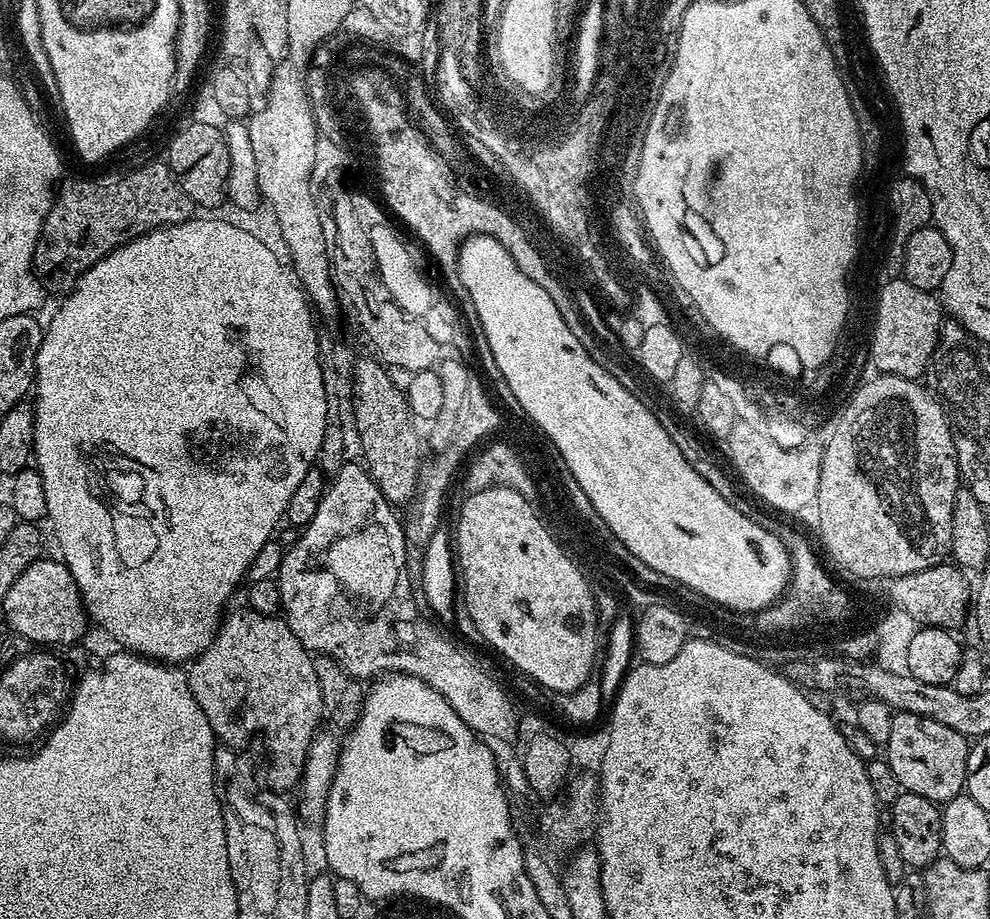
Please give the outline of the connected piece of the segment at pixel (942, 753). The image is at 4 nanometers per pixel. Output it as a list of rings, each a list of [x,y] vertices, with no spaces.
[[[897,712],[893,715],[886,745],[888,768],[903,791],[922,794],[922,798],[943,806],[965,791],[969,747],[965,736],[950,730],[950,726],[942,726],[942,722],[934,722],[934,718]]]

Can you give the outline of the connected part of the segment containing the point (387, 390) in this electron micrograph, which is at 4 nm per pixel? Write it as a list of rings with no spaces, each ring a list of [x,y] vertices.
[[[372,356],[359,361],[357,359],[353,363],[355,422],[365,467],[389,503],[404,506],[415,496],[419,487],[422,467],[420,456],[424,454],[424,438],[414,423],[410,428],[406,426],[406,422],[414,422],[415,417],[412,415],[405,391],[397,386],[391,373],[386,371],[388,370],[383,363]]]

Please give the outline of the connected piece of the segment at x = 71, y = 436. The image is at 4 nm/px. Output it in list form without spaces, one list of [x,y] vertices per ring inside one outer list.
[[[193,218],[193,219],[190,219],[190,220],[187,220],[187,221],[186,221],[186,222],[182,222],[182,223],[181,223],[181,224],[171,224],[171,225],[170,225],[170,226],[166,226],[166,227],[165,227],[165,228],[156,228],[156,229],[155,229],[155,230],[154,230],[154,231],[153,231],[153,232],[148,232],[148,233],[146,233],[146,234],[145,234],[145,236],[139,236],[139,237],[138,237],[138,238],[134,238],[134,239],[133,239],[133,240],[132,240],[132,241],[130,241],[130,242],[129,242],[129,244],[123,244],[123,245],[122,245],[122,247],[121,247],[121,248],[116,248],[116,249],[115,249],[115,250],[113,250],[113,251],[112,251],[112,252],[111,252],[111,253],[110,253],[110,254],[106,254],[106,258],[102,258],[102,259],[101,259],[101,260],[99,260],[99,261],[98,261],[98,263],[96,263],[96,264],[95,264],[95,265],[94,265],[94,266],[90,266],[90,270],[86,270],[86,271],[85,271],[85,272],[83,272],[83,274],[81,274],[81,275],[80,275],[80,280],[79,280],[79,282],[78,282],[78,283],[76,283],[76,287],[75,287],[75,288],[73,288],[73,289],[72,289],[72,291],[71,291],[71,292],[69,292],[69,293],[67,293],[67,295],[65,295],[65,296],[64,296],[64,297],[63,297],[63,299],[61,299],[61,300],[64,300],[64,301],[62,301],[62,302],[61,302],[61,304],[60,304],[60,309],[58,309],[58,310],[57,310],[57,312],[56,312],[56,313],[54,313],[54,314],[53,314],[53,316],[52,316],[52,321],[50,321],[50,322],[49,322],[49,324],[46,324],[46,327],[45,327],[45,328],[44,328],[44,337],[43,337],[43,338],[42,338],[42,342],[41,342],[41,343],[40,343],[40,345],[39,345],[39,346],[38,346],[38,354],[37,354],[37,355],[36,355],[36,378],[35,378],[35,381],[34,381],[34,397],[35,397],[35,396],[36,396],[36,400],[35,400],[35,399],[34,399],[34,407],[35,407],[35,409],[36,409],[36,425],[35,425],[35,426],[34,426],[34,446],[33,446],[33,447],[32,447],[32,454],[33,454],[33,457],[34,457],[34,467],[35,467],[35,469],[36,469],[36,471],[37,471],[37,472],[39,472],[39,473],[40,473],[40,477],[41,477],[41,478],[42,478],[42,490],[43,490],[43,491],[44,491],[44,493],[45,493],[45,494],[46,494],[46,510],[47,510],[47,511],[48,511],[48,514],[47,514],[47,517],[46,517],[46,520],[47,520],[47,523],[49,523],[49,522],[50,522],[50,523],[52,523],[52,532],[53,532],[53,534],[54,534],[54,535],[56,535],[56,544],[57,544],[57,546],[58,546],[58,547],[60,547],[60,552],[58,552],[58,556],[59,556],[59,559],[61,559],[61,560],[63,560],[63,561],[64,561],[64,565],[65,565],[65,566],[66,566],[66,567],[67,567],[67,568],[68,568],[68,569],[69,569],[69,570],[70,570],[70,574],[71,574],[71,575],[72,575],[72,577],[73,577],[73,578],[74,578],[74,582],[75,582],[75,583],[76,583],[76,585],[77,585],[77,586],[78,586],[78,590],[79,590],[79,591],[80,591],[80,597],[81,597],[81,598],[82,598],[82,602],[83,602],[83,603],[84,603],[84,611],[85,611],[85,612],[87,612],[87,614],[88,614],[88,619],[89,619],[89,621],[91,621],[91,623],[92,623],[92,624],[93,624],[93,625],[95,625],[95,624],[97,624],[97,626],[98,626],[98,627],[100,627],[100,628],[101,628],[101,630],[102,630],[102,631],[104,631],[104,632],[105,632],[105,634],[106,634],[106,635],[108,635],[108,636],[113,636],[113,638],[114,638],[114,639],[116,639],[116,640],[117,640],[117,642],[118,642],[118,643],[120,643],[120,644],[117,644],[117,645],[119,645],[119,647],[120,647],[120,648],[121,648],[121,649],[124,649],[124,650],[127,650],[127,651],[130,651],[130,652],[135,652],[135,653],[136,653],[136,655],[138,655],[138,656],[146,656],[146,657],[149,657],[149,658],[151,658],[151,659],[153,659],[153,660],[159,660],[159,661],[161,661],[161,662],[163,662],[163,663],[165,663],[165,664],[175,664],[175,665],[177,665],[177,666],[180,666],[180,665],[183,665],[183,664],[184,664],[184,663],[185,663],[185,662],[191,662],[191,661],[193,661],[193,660],[195,660],[195,659],[196,659],[196,657],[198,657],[198,656],[200,656],[200,655],[201,655],[201,654],[203,654],[203,652],[204,652],[204,651],[206,651],[206,650],[207,650],[207,647],[208,647],[208,646],[210,646],[210,644],[211,644],[211,642],[212,642],[212,640],[213,640],[213,639],[214,639],[214,637],[215,637],[215,636],[216,636],[216,632],[217,632],[217,631],[219,631],[219,629],[220,629],[220,626],[221,626],[221,621],[222,621],[222,613],[223,613],[223,612],[224,612],[224,611],[225,611],[225,608],[224,608],[224,603],[226,603],[226,602],[227,602],[227,600],[228,600],[228,595],[230,595],[230,594],[231,594],[231,592],[232,592],[232,591],[234,591],[234,590],[235,590],[235,588],[236,588],[236,587],[238,587],[238,586],[239,586],[239,584],[240,584],[240,580],[241,580],[241,584],[242,584],[242,581],[243,581],[243,580],[244,580],[244,579],[245,579],[245,577],[247,577],[247,575],[248,575],[248,568],[249,568],[249,566],[250,566],[250,565],[251,565],[251,564],[252,564],[252,563],[253,563],[253,562],[254,562],[254,558],[255,558],[255,557],[256,557],[256,555],[257,555],[257,554],[258,554],[258,550],[262,550],[262,546],[266,546],[266,545],[267,545],[267,544],[268,544],[268,543],[270,543],[270,541],[271,541],[271,540],[272,540],[272,539],[273,539],[273,536],[274,536],[274,533],[275,533],[275,532],[276,532],[276,531],[277,531],[277,529],[279,529],[279,528],[280,528],[280,527],[281,527],[281,524],[282,524],[282,521],[283,521],[283,520],[284,520],[284,519],[285,519],[285,515],[284,515],[284,511],[285,511],[285,510],[286,510],[286,506],[287,506],[287,505],[288,505],[288,503],[289,503],[289,502],[290,502],[290,494],[294,494],[294,490],[295,490],[295,489],[296,489],[296,488],[297,488],[297,487],[298,487],[298,482],[302,482],[302,478],[306,478],[306,474],[307,474],[307,473],[308,473],[308,472],[309,472],[309,471],[310,471],[310,469],[311,469],[311,468],[312,468],[312,467],[314,467],[314,465],[315,465],[315,464],[316,464],[316,463],[317,463],[317,460],[318,460],[318,457],[319,457],[319,454],[320,454],[320,447],[321,447],[321,446],[322,446],[322,434],[326,434],[326,386],[322,386],[322,366],[321,366],[321,365],[320,365],[320,336],[319,336],[319,335],[318,335],[318,331],[317,331],[317,332],[316,332],[316,324],[315,324],[315,322],[314,322],[314,321],[312,321],[312,316],[313,316],[313,317],[314,317],[314,312],[313,312],[313,309],[312,309],[312,308],[311,308],[311,307],[310,307],[310,301],[309,301],[309,299],[308,299],[308,297],[307,297],[307,296],[305,296],[305,295],[304,295],[304,290],[303,290],[303,288],[301,288],[301,287],[300,287],[300,285],[299,285],[299,283],[297,283],[297,281],[296,281],[296,280],[295,280],[295,279],[293,279],[293,277],[292,277],[292,276],[291,276],[291,275],[290,275],[290,272],[289,272],[289,269],[288,269],[288,268],[287,268],[287,267],[285,267],[285,265],[284,265],[284,268],[283,268],[283,266],[282,266],[282,265],[280,265],[280,260],[279,260],[279,258],[278,258],[278,257],[276,257],[276,256],[275,256],[275,254],[274,254],[274,253],[272,253],[272,252],[271,252],[271,250],[270,250],[270,249],[268,249],[268,248],[267,248],[267,246],[266,246],[266,245],[264,245],[264,244],[263,244],[263,242],[262,242],[262,241],[260,241],[260,240],[259,240],[259,238],[258,238],[258,237],[256,237],[256,236],[255,236],[255,234],[254,234],[254,233],[252,233],[252,232],[247,232],[247,230],[246,230],[246,229],[244,229],[244,228],[239,228],[239,226],[238,226],[238,225],[236,225],[236,224],[231,224],[231,222],[230,222],[230,221],[228,221],[228,220],[199,220],[199,218]]]

